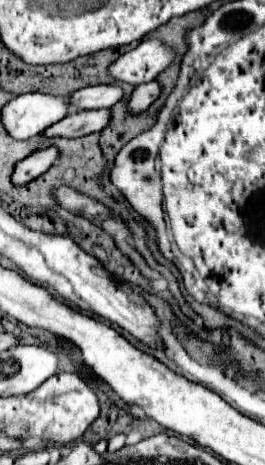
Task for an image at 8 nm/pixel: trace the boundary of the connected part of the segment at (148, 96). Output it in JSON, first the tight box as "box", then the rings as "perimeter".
{"box":[127,80,161,114],"perimeter":[[[155,80],[147,82],[147,84],[139,84],[133,90],[133,94],[131,94],[129,102],[127,102],[129,114],[141,114],[141,112],[145,112],[151,106],[151,102],[159,96],[159,92],[161,92],[161,88],[159,88],[159,84]]]}

